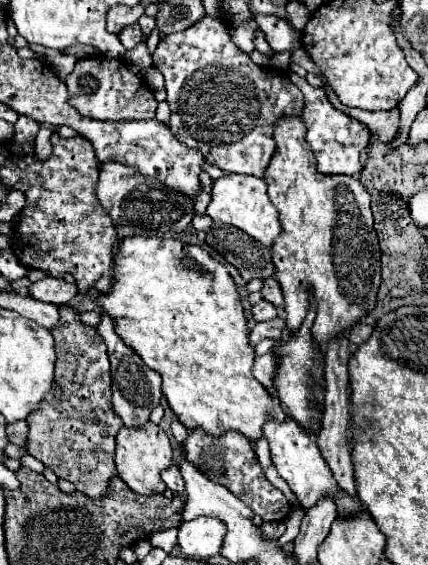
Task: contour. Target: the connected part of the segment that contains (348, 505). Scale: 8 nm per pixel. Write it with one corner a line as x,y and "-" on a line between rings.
287,417
285,421
267,421
263,425
263,435
269,441
269,449
271,449
271,459
275,469
279,471
279,475
287,481
287,485
291,487
291,491
297,495
299,503
309,509
313,507
313,503
317,503
317,499
325,497
325,495
335,495
337,507
339,507
339,517
347,517
347,515
355,515
361,511
361,503
355,497
349,495
341,495
341,489
337,487
337,481
333,479
333,473
329,471
325,459
321,459
321,453
317,451
317,443
315,437
309,435
305,429
301,429
301,425

